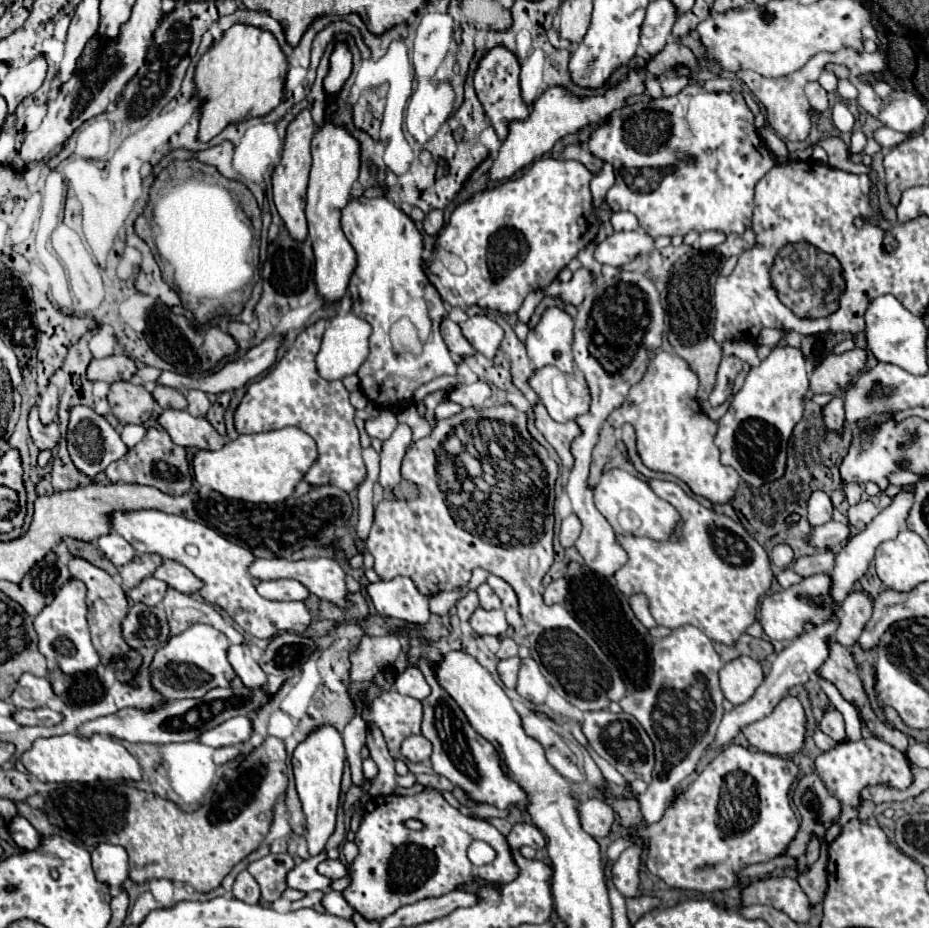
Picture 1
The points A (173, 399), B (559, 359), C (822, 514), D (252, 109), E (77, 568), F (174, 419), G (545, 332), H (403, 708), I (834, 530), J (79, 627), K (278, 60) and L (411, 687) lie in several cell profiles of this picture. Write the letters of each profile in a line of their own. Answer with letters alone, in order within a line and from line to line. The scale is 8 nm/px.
A
B G
C
D K
E
F
H
I
J
L

